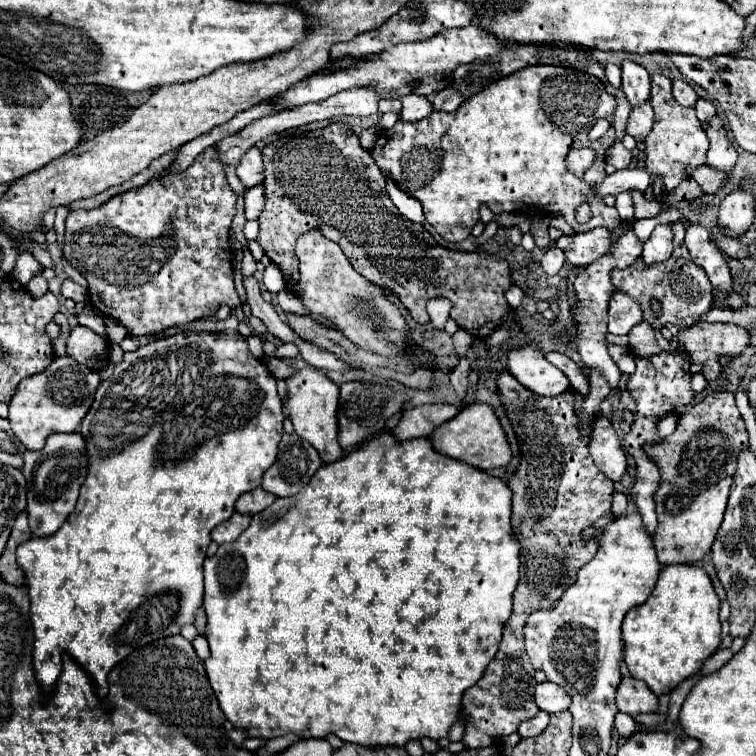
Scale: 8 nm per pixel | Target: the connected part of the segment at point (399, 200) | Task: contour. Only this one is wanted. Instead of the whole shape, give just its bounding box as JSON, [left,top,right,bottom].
[386,179,424,223]

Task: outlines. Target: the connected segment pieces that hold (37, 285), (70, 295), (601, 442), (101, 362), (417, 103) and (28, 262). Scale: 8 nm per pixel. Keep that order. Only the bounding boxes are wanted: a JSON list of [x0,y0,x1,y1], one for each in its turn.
[[26,273,48,297],[60,279,88,301],[590,417,626,481],[68,327,110,371],[402,95,432,121],[12,251,42,285]]

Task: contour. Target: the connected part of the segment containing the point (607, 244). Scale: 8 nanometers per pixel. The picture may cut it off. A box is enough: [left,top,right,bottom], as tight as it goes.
[554,227,614,267]

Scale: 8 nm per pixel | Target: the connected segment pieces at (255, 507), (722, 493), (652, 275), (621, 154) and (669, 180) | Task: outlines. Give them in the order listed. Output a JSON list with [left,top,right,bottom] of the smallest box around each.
[[236,487,276,515],[646,391,748,565],[612,223,712,329],[606,141,634,171],[644,75,710,191]]

